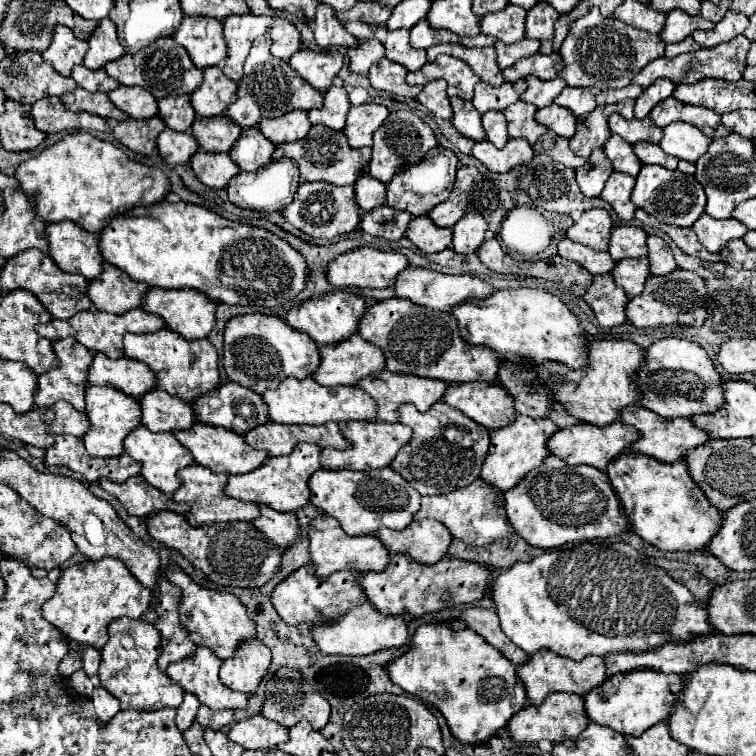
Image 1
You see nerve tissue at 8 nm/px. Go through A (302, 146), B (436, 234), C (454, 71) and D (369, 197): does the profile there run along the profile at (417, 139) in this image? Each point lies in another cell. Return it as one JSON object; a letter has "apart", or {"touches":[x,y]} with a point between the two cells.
{"A":{"touches":[369,160]},"B":"apart","C":"apart","D":{"touches":[378,179]}}

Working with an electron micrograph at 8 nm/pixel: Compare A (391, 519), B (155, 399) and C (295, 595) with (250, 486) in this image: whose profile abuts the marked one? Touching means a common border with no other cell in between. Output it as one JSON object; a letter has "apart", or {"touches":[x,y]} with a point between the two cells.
{"A":{"touches":[308,485]},"B":"apart","C":"apart"}

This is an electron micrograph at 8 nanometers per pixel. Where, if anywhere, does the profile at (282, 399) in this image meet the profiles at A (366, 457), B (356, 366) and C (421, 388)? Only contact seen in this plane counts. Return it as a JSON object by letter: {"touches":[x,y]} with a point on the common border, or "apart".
{"A":{"touches":[357,420]},"B":{"touches":[331,386]},"C":{"touches":[371,397]}}

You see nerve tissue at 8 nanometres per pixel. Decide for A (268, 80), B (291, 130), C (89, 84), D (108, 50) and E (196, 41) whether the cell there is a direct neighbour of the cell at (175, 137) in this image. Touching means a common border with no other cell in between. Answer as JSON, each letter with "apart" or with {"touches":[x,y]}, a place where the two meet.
{"A":"apart","B":"apart","C":"apart","D":"apart","E":"apart"}

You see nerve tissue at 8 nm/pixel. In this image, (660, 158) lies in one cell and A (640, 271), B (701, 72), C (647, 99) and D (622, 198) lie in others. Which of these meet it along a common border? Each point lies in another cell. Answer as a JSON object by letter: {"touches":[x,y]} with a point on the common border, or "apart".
{"A":"apart","B":"apart","C":"apart","D":"apart"}

